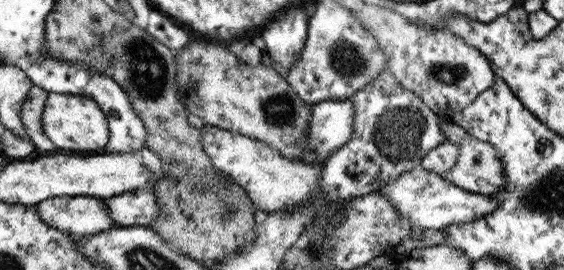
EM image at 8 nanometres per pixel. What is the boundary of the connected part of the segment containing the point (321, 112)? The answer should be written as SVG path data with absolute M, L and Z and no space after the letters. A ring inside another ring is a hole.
M351 98L345 101L329 100L312 104L303 162L309 165L324 164L332 151L351 139L353 120L355 105Z

